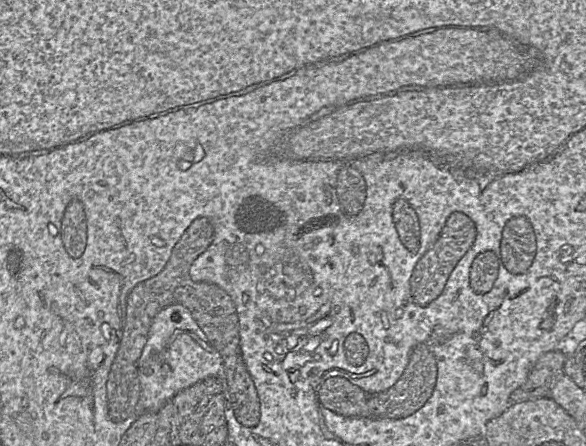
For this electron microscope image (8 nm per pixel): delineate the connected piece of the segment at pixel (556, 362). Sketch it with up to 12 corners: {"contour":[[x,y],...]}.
{"contour":[[541,355],[511,402],[549,397],[564,374],[567,356]]}

